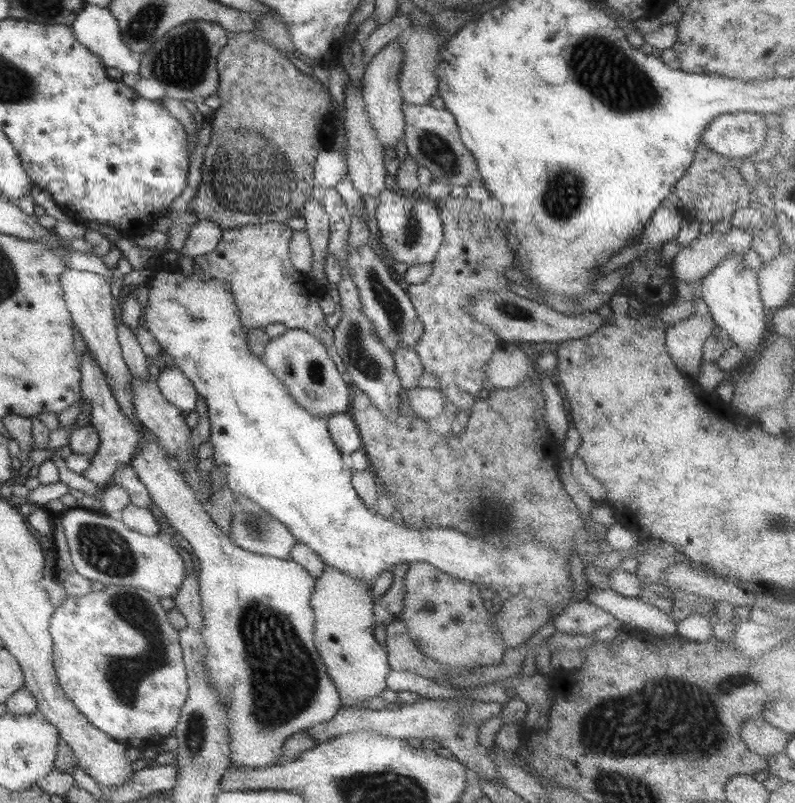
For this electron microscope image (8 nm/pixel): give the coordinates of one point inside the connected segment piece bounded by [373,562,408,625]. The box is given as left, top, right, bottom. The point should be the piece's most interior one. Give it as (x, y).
(386, 609)

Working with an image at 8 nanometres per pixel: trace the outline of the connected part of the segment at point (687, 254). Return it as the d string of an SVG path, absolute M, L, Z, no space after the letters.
M731 227L727 234L711 231L699 233L672 259L671 272L674 279L687 285L703 279L727 254L744 255L749 252L752 236L747 231Z

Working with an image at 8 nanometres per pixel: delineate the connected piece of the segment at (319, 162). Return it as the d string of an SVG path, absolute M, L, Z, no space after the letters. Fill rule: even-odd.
M327 148L317 154L313 167L313 186L333 189L346 176L346 155Z

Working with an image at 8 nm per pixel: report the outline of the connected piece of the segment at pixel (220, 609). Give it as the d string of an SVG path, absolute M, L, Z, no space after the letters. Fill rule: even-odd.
M155 441L139 445L128 464L146 488L151 502L166 518L166 523L187 540L191 546L191 555L199 566L198 593L203 617L200 637L206 648L204 665L208 670L210 685L226 706L228 767L257 770L269 764L278 764L281 746L286 739L331 720L342 706L337 689L312 643L314 616L309 599L316 579L292 560L253 554L234 545L217 529L196 499L195 490L181 479L174 463Z

